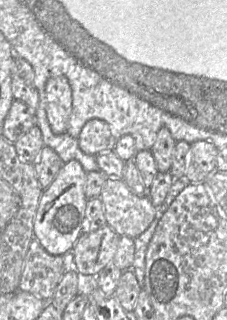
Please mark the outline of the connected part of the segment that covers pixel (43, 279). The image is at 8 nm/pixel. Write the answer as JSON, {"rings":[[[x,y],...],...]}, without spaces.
{"rings":[[[34,237],[25,256],[18,290],[51,301],[66,271],[64,255],[49,254]]]}

